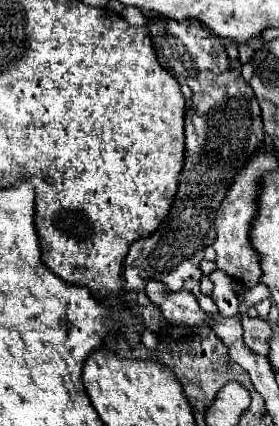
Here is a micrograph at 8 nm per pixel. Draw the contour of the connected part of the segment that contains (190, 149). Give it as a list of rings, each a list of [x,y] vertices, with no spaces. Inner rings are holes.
[[[153,19],[149,31],[161,67],[179,83],[187,83],[193,91],[193,103],[185,111],[185,167],[179,175],[179,189],[169,217],[151,237],[137,239],[123,261],[123,303],[143,317],[147,329],[158,333],[170,324],[161,311],[149,303],[149,297],[145,295],[145,279],[165,283],[169,291],[187,289],[197,295],[197,301],[205,311],[217,311],[215,301],[201,293],[199,283],[203,273],[199,263],[205,257],[205,247],[215,239],[215,211],[229,189],[231,177],[263,141],[263,123],[257,97],[241,77],[241,63],[227,57],[223,39],[211,35],[197,21],[179,23],[171,19]]]

